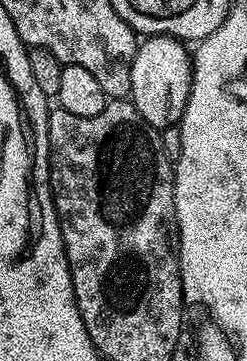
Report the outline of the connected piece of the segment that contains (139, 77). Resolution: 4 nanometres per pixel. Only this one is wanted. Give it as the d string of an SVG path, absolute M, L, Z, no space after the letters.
M154 34L140 43L131 64L131 101L149 126L176 127L181 121L187 96L191 90L193 63L186 43L169 38L166 34Z

